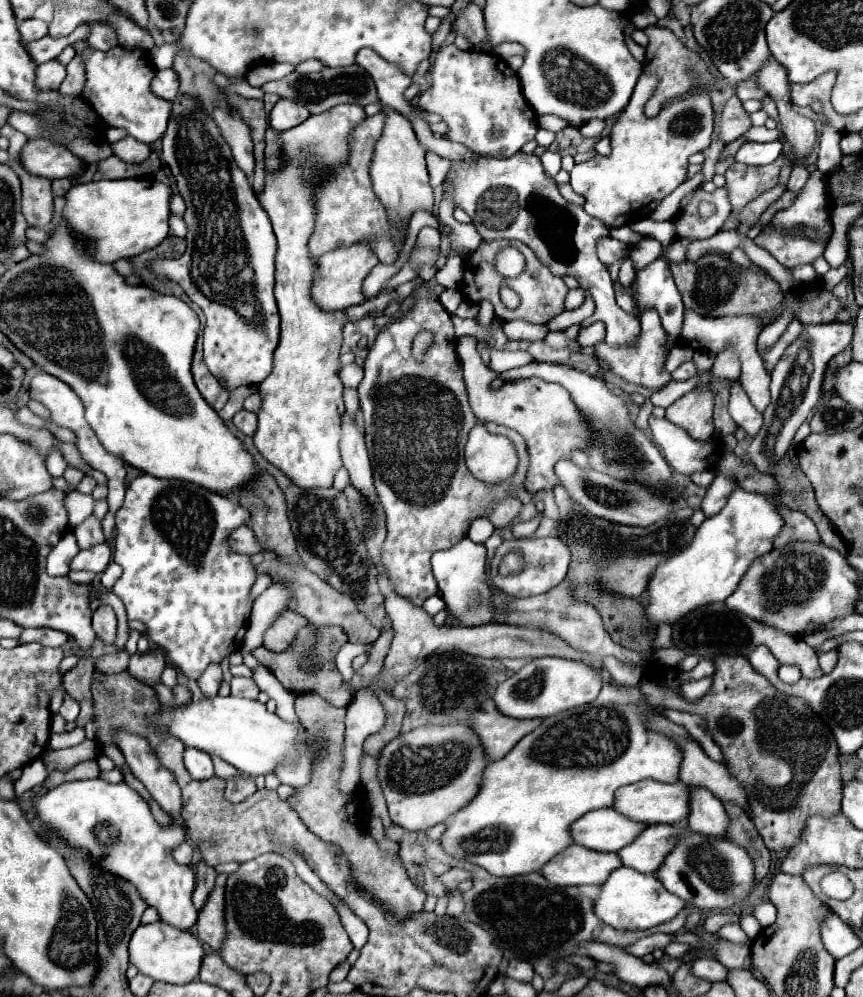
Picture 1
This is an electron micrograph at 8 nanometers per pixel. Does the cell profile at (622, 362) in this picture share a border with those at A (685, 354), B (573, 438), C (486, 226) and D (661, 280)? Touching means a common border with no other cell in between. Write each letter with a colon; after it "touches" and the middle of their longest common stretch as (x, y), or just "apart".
A: touches (665, 362)
B: apart
C: touches (631, 343)
D: touches (659, 318)

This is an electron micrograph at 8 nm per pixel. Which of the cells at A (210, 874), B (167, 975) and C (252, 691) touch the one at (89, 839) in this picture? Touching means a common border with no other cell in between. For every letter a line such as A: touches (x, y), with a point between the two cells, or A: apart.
A: touches (193, 891)
B: touches (173, 925)
C: apart

